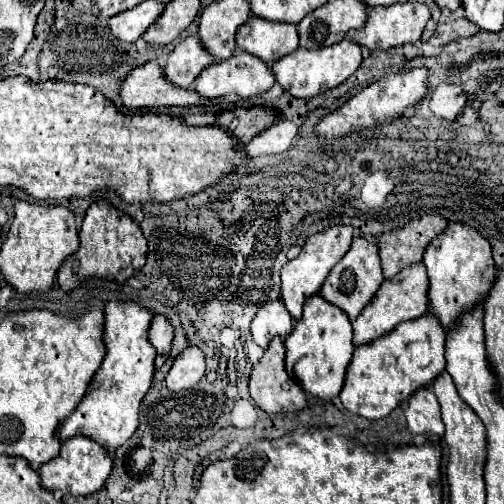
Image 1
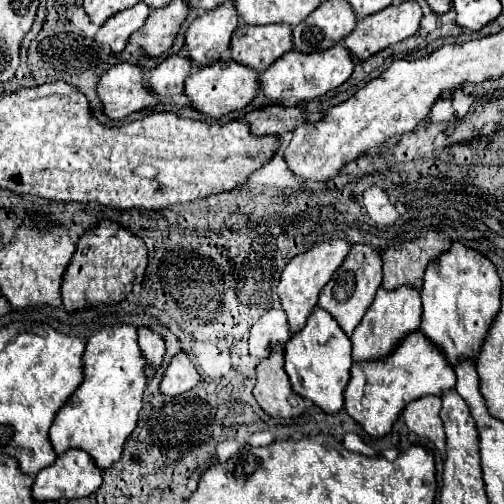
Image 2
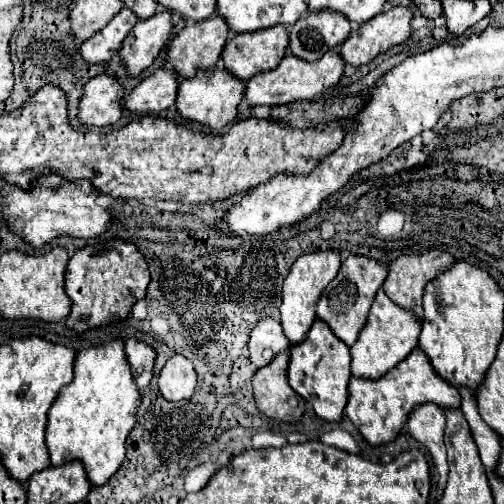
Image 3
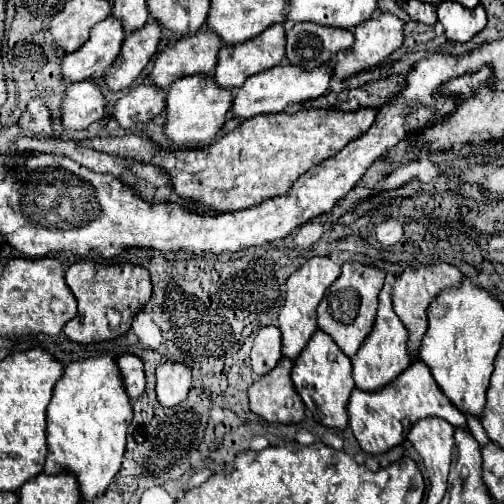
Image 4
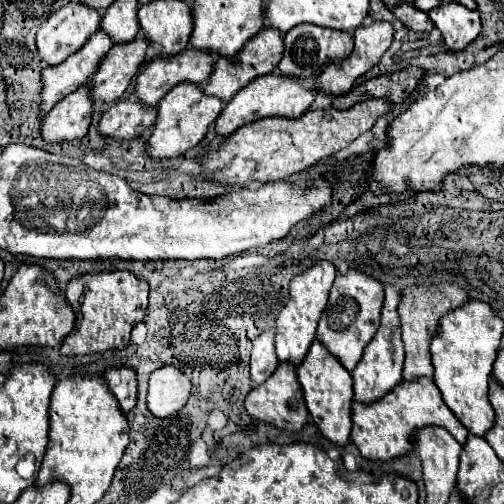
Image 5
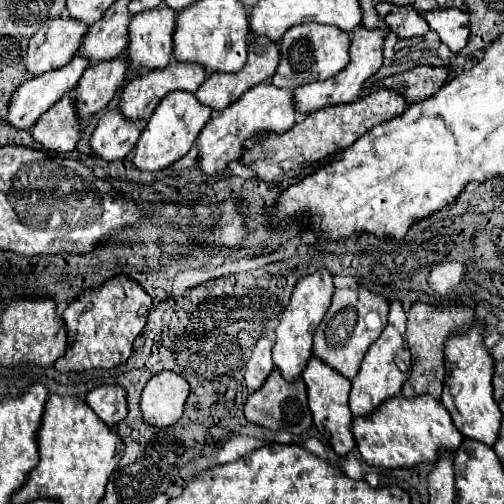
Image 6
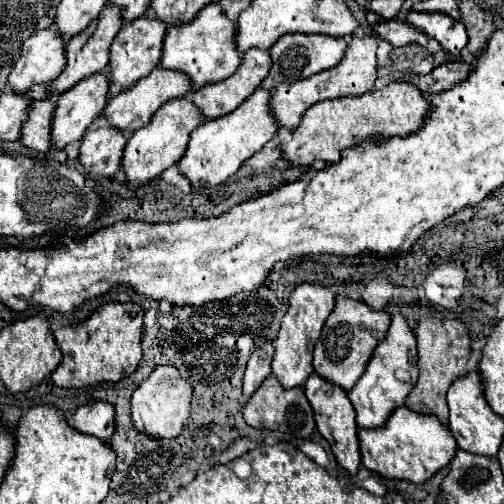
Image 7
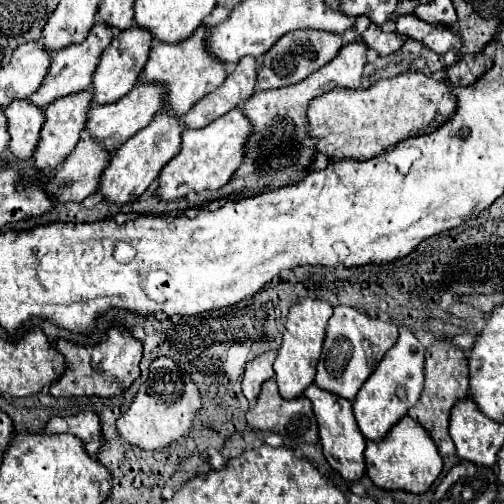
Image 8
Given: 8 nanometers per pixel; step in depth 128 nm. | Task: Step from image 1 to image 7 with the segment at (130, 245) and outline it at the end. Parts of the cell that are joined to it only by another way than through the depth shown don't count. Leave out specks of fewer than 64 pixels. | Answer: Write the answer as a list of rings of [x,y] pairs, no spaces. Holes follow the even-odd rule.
[[[108,302],[100,308],[96,308],[86,322],[58,328],[54,332],[54,336],[62,350],[62,362],[52,372],[52,382],[62,388],[82,388],[82,386],[92,386],[92,384],[100,384],[100,382],[120,382],[122,378],[130,376],[142,358],[142,346],[140,346],[142,328],[144,328],[142,318],[144,318],[144,308],[140,304]]]

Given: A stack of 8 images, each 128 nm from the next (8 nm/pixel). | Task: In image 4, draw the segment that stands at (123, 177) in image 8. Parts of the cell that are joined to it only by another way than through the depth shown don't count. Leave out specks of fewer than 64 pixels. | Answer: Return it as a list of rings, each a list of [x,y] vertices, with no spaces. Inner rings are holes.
[[[192,74],[188,78],[176,80],[168,90],[166,102],[166,136],[178,146],[210,144],[222,130],[226,114],[232,108],[232,90],[216,84],[212,74]]]

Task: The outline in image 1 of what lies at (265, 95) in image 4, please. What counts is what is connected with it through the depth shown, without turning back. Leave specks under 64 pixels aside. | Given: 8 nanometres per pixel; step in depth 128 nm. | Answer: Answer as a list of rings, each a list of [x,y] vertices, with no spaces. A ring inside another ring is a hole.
[[[344,40],[334,46],[322,48],[322,50],[306,50],[298,48],[296,52],[282,56],[278,62],[274,62],[272,72],[276,76],[276,82],[292,96],[296,98],[312,98],[320,92],[326,92],[330,88],[336,88],[342,84],[348,76],[352,76],[362,62],[362,50],[354,40]]]

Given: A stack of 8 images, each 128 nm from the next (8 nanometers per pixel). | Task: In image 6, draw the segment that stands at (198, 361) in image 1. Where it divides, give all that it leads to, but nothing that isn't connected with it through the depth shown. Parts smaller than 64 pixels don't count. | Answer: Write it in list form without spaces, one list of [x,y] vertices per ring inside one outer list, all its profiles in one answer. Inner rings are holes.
[[[162,370],[154,374],[148,380],[140,400],[144,420],[158,428],[176,424],[182,416],[188,392],[188,382],[176,372]]]

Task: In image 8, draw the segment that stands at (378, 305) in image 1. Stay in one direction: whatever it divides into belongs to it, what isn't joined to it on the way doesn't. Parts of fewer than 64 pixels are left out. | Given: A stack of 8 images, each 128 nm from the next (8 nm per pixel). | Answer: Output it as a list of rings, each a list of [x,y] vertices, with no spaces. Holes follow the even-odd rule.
[[[400,326],[396,344],[384,354],[384,360],[380,362],[380,366],[376,366],[372,376],[362,384],[354,400],[354,416],[364,438],[382,440],[388,434],[388,430],[408,412],[408,408],[420,400],[422,382],[424,382],[424,372],[422,372],[424,352],[426,350],[416,340],[416,336],[408,328]],[[398,386],[404,386],[404,394],[398,392]]]

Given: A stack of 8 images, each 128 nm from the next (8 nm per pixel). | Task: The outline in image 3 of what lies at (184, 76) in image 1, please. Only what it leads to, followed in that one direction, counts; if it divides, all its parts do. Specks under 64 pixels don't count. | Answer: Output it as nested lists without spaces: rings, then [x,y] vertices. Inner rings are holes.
[[[158,68],[146,76],[132,94],[124,96],[124,108],[130,112],[162,112],[176,102],[178,76],[174,68]]]

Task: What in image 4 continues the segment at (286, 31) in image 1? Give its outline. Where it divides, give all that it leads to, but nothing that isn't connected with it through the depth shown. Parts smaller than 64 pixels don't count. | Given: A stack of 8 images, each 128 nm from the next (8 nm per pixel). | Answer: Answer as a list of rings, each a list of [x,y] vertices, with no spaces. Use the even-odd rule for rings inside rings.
[[[274,24],[272,28],[264,30],[260,36],[244,44],[234,44],[234,46],[224,44],[218,54],[218,66],[216,66],[214,78],[222,88],[240,88],[248,76],[254,76],[262,70],[278,66],[284,60],[284,46],[286,46],[286,36],[284,36],[282,24]]]

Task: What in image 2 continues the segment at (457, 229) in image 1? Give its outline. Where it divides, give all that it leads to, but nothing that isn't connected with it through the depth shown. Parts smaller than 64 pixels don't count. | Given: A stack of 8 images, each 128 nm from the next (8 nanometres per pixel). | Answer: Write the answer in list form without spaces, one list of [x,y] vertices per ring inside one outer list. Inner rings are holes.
[[[452,242],[448,252],[442,252],[432,264],[428,264],[424,272],[424,284],[420,288],[422,294],[422,326],[420,330],[446,354],[448,362],[454,366],[460,358],[476,358],[480,354],[482,342],[486,338],[488,326],[492,324],[492,318],[500,310],[500,278],[496,274],[494,264],[480,252],[460,244]]]

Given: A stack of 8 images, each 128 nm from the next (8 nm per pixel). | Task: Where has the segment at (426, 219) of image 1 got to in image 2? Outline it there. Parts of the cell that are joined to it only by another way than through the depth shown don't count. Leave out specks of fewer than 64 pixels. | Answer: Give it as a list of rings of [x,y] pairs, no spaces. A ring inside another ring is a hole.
[[[428,232],[426,236],[408,240],[400,246],[390,246],[382,252],[384,262],[384,282],[382,288],[392,290],[402,284],[410,284],[414,288],[422,286],[422,276],[426,264],[440,256],[440,252],[448,250],[450,238],[442,232]]]

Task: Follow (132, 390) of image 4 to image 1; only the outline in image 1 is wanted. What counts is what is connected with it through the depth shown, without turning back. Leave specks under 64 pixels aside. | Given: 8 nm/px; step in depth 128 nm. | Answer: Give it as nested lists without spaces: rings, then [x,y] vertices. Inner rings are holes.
[[[156,314],[154,320],[152,320],[152,326],[150,326],[150,342],[152,346],[158,350],[158,356],[156,356],[156,368],[160,368],[168,354],[170,354],[170,348],[172,348],[172,338],[174,338],[174,326],[170,324],[170,320],[162,314]]]

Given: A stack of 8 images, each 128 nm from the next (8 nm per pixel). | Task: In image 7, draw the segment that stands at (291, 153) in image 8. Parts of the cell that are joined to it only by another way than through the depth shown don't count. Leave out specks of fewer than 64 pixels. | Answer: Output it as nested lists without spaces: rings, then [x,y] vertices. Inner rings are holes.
[[[354,36],[346,48],[344,60],[336,68],[330,68],[328,72],[320,72],[320,74],[312,76],[310,80],[300,80],[296,84],[280,84],[280,88],[274,88],[270,106],[272,106],[272,114],[276,116],[280,128],[284,128],[284,126],[296,128],[300,124],[304,112],[308,110],[308,106],[312,106],[316,102],[344,98],[344,96],[360,96],[360,94],[368,92],[374,86],[374,80],[378,78],[376,48],[378,48],[376,36],[364,36],[364,38]]]

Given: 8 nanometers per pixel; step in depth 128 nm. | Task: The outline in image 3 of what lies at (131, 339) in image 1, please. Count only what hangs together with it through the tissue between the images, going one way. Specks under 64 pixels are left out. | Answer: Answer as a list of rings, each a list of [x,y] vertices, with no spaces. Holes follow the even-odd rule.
[[[112,340],[108,344],[90,346],[78,352],[74,362],[74,380],[64,386],[48,412],[46,426],[46,444],[52,458],[52,466],[66,464],[72,460],[82,460],[88,472],[88,478],[94,486],[106,484],[108,478],[120,468],[120,460],[124,458],[124,442],[136,424],[136,410],[140,406],[140,390],[136,388],[130,364],[124,352],[124,340]]]

